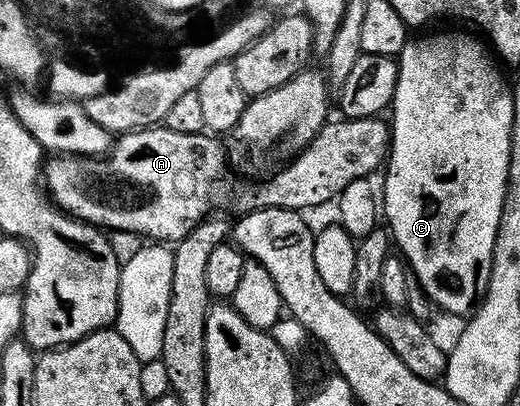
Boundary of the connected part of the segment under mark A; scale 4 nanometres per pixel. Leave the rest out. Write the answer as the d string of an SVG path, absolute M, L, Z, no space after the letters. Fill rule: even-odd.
M381 119L326 122L298 155L292 156L290 162L257 188L237 187L233 191L225 168L225 151L212 134L175 133L175 129L164 125L129 131L114 142L104 157L58 154L44 164L43 183L52 202L75 219L102 229L114 227L117 231L150 235L153 238L150 240L175 245L205 222L212 207L223 206L232 195L241 213L256 211L258 207L282 207L305 213L308 207L332 204L351 181L370 178L372 171L386 162L391 127ZM101 183L109 191L121 187L121 195L101 195Z

